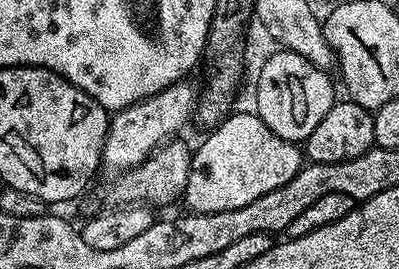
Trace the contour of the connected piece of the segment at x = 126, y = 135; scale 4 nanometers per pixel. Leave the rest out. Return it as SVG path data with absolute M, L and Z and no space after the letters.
M189 81L172 83L167 89L116 112L109 120L109 132L101 154L104 170L124 173L132 167L138 167L162 143L180 136L177 134L194 118L198 94L198 88L193 88Z

